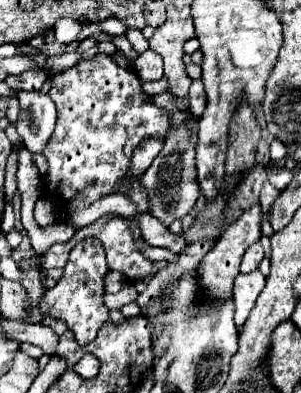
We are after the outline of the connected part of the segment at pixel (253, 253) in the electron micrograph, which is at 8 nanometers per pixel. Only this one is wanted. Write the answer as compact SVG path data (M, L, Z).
M261 243L251 245L251 247L245 251L245 255L243 255L241 273L251 273L251 271L255 271L255 269L259 267L261 259L263 259L263 247L261 247Z

